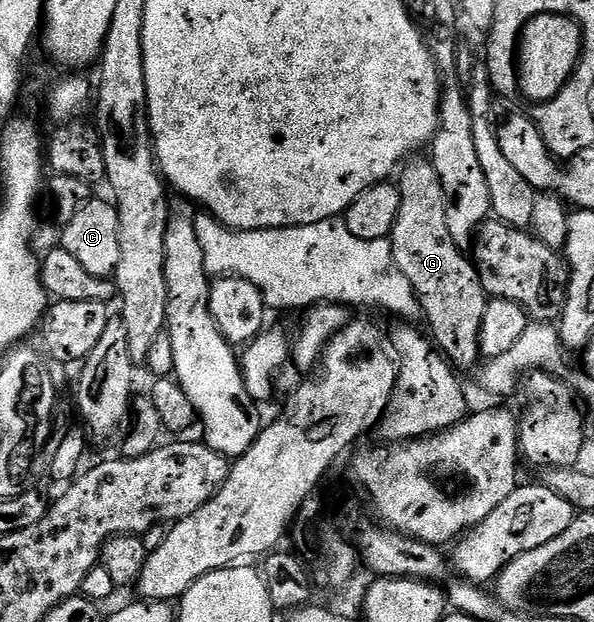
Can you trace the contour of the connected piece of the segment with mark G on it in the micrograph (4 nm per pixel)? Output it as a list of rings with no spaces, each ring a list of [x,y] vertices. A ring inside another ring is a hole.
[[[409,158],[398,171],[400,208],[398,221],[394,221],[394,229],[390,236],[394,249],[394,261],[410,281],[416,300],[422,305],[424,319],[429,327],[427,330],[435,346],[453,368],[472,367],[476,362],[479,364],[482,359],[480,330],[489,296],[484,294],[484,286],[480,283],[480,274],[476,272],[475,262],[469,256],[467,259],[464,256],[465,252],[454,241],[454,237],[450,237],[450,229],[446,226],[446,197],[442,189],[442,181],[438,181],[438,173],[434,169],[431,158],[420,158]]]

